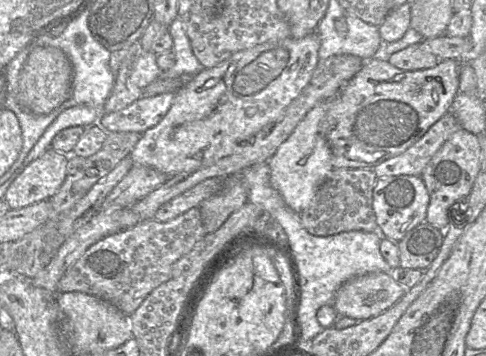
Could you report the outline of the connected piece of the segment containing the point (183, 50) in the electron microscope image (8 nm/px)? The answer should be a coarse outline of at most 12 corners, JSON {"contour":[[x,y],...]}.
{"contour":[[177,17],[168,32],[175,64],[162,76],[194,76],[205,69],[192,51]]}

